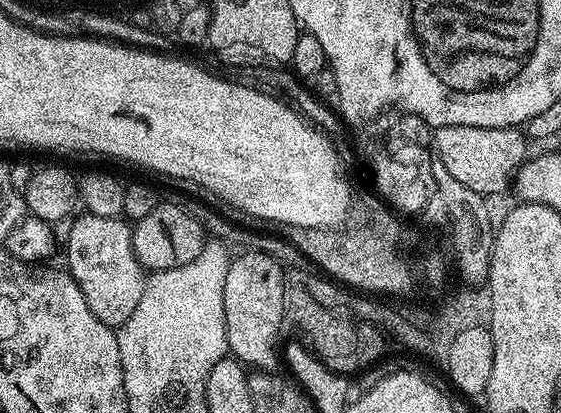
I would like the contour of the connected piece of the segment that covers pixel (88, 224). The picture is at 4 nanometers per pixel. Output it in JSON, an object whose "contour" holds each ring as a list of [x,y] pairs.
{"contour":[[[89,213],[80,215],[69,224],[65,266],[76,285],[80,285],[80,293],[84,293],[88,309],[92,309],[92,313],[96,313],[104,325],[117,329],[125,325],[135,312],[144,294],[148,275],[136,257],[132,227],[125,218],[96,217]]]}

